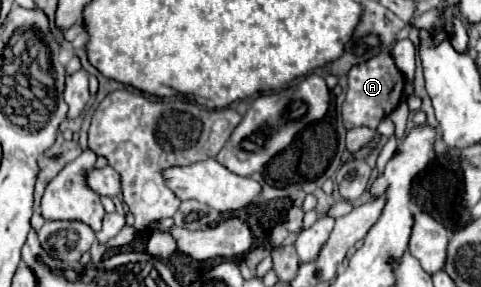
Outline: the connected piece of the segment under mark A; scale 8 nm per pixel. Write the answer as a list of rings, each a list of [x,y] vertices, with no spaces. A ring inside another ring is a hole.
[[[386,50],[384,54],[378,54],[376,58],[370,58],[368,62],[352,66],[348,72],[348,90],[346,100],[342,104],[342,120],[344,128],[358,128],[368,126],[376,132],[382,118],[386,118],[400,102],[404,90],[404,74],[396,68],[396,62],[392,54]]]

